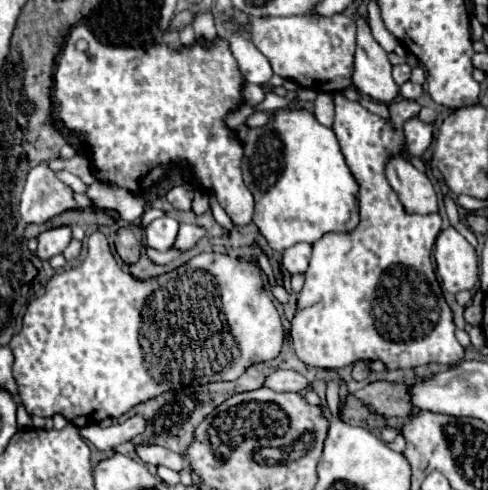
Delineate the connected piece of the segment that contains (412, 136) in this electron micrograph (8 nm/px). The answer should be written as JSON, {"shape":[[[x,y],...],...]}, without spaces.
{"shape":[[[410,119],[404,123],[404,133],[408,143],[408,153],[412,157],[422,157],[432,143],[432,125],[422,123],[420,119]]]}

